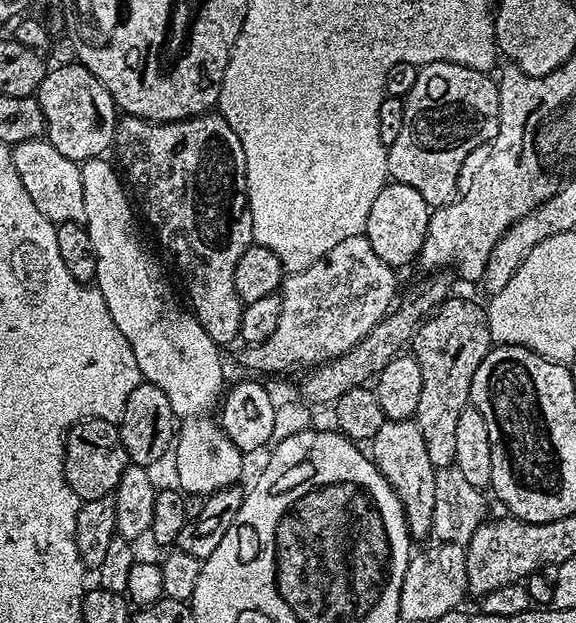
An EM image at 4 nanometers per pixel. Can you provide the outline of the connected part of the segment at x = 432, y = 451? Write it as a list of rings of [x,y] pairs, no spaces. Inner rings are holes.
[[[450,297],[421,324],[411,344],[411,354],[419,361],[419,369],[423,372],[423,394],[419,397],[419,409],[415,422],[419,433],[423,433],[423,441],[427,445],[427,457],[431,457],[431,465],[435,469],[452,467],[455,461],[455,432],[459,413],[470,406],[471,381],[475,377],[475,369],[483,365],[483,357],[487,357],[490,347],[494,346],[489,328],[489,317],[484,306],[472,303],[469,299]]]

